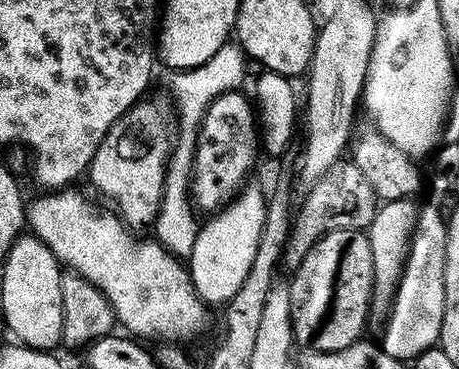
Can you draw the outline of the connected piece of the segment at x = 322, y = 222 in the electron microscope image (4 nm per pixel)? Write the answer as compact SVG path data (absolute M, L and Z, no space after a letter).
M339 161L322 174L317 183L304 195L304 204L291 220L291 231L285 241L283 262L295 269L306 253L326 233L331 231L358 231L372 223L378 210L378 200L370 181L362 177L362 169L351 161Z

